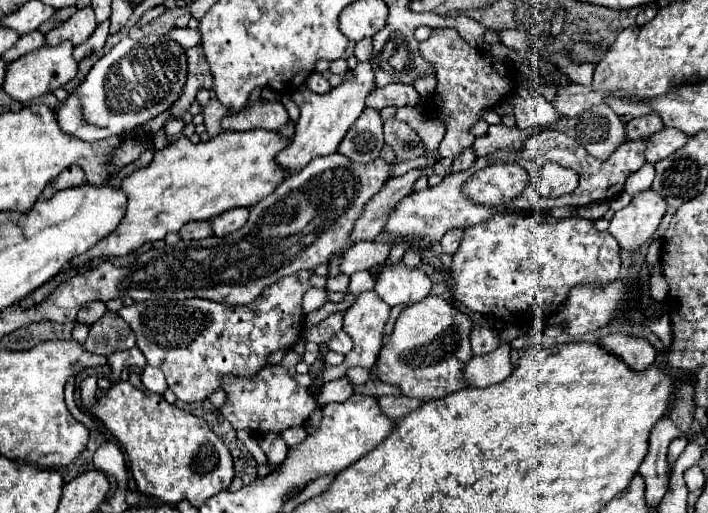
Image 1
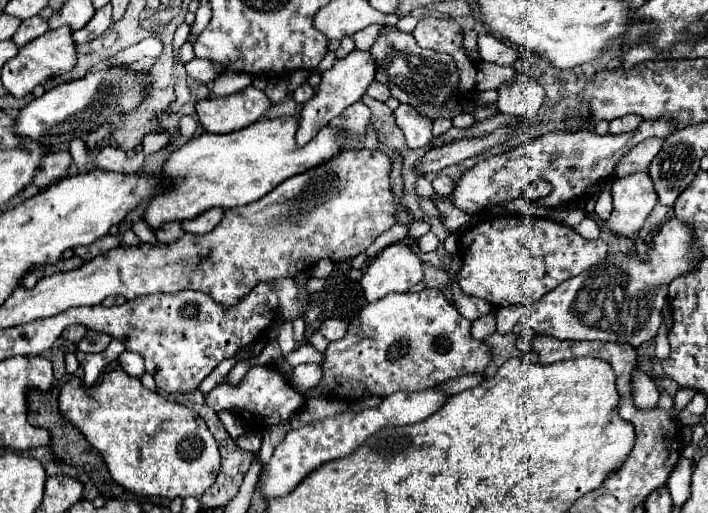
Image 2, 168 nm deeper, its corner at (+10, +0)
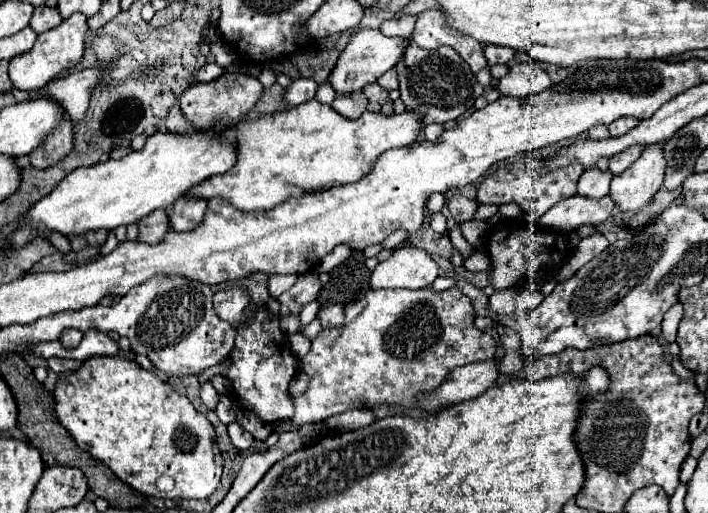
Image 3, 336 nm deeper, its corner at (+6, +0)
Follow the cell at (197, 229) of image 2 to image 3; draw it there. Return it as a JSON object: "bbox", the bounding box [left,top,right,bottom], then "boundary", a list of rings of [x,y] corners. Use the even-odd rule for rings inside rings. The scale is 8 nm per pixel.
{"bbox":[168,197,208,231],"boundary":[[[188,197],[178,199],[178,203],[174,203],[174,207],[168,209],[172,229],[190,231],[190,229],[198,227],[198,223],[202,223],[202,219],[206,215],[206,205],[208,203],[204,199],[188,199]]]}

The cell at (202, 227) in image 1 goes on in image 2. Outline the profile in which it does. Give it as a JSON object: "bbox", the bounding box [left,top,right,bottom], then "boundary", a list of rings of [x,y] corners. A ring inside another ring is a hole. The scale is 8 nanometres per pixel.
{"bbox":[154,221,184,243],"boundary":[[[170,221],[170,223],[164,223],[158,229],[154,229],[154,235],[160,243],[172,243],[174,239],[178,239],[178,235],[184,235],[184,233],[182,233],[182,227],[178,221]]]}

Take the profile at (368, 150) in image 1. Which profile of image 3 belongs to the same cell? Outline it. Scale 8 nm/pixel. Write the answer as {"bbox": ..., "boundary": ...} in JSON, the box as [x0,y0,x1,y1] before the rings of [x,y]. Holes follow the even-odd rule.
{"bbox":[332,91,368,121],"boundary":[[[354,91],[352,95],[346,95],[346,97],[338,95],[332,103],[332,109],[338,111],[342,117],[354,121],[366,111],[366,105],[368,105],[368,99],[362,95],[362,91]]]}

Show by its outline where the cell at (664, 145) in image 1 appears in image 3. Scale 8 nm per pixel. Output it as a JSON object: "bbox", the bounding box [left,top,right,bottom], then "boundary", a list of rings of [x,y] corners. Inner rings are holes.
{"bbox":[610,145,644,175],"boundary":[[[634,145],[634,147],[628,147],[626,151],[614,155],[614,157],[610,159],[610,173],[612,173],[612,175],[618,175],[618,173],[626,171],[626,169],[642,155],[642,151],[644,151],[642,145]]]}

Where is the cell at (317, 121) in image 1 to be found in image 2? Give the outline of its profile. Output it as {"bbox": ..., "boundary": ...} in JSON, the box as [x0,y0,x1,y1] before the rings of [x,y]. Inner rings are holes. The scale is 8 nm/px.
{"bbox":[296,49,376,145],"boundary":[[[354,49],[344,59],[336,59],[336,63],[328,71],[322,73],[318,93],[308,103],[304,103],[302,109],[300,109],[300,127],[296,131],[298,145],[306,145],[308,141],[312,141],[316,137],[316,133],[324,125],[330,123],[330,119],[342,115],[342,111],[346,107],[356,103],[366,93],[366,87],[374,81],[374,77],[376,77],[376,61],[372,59],[370,51]]]}

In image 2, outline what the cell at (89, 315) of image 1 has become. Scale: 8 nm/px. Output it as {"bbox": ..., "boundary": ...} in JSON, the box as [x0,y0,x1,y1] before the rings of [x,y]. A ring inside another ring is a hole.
{"bbox":[62,325,86,343],"boundary":[[[70,325],[64,333],[62,333],[62,339],[66,339],[66,341],[70,341],[70,343],[78,343],[82,337],[84,337],[84,333],[86,333],[86,329],[82,327],[82,325]]]}

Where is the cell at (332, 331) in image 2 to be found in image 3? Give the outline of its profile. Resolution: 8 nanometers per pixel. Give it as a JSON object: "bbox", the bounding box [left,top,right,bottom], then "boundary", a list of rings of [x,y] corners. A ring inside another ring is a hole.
{"bbox":[318,305,344,329],"boundary":[[[326,305],[320,309],[318,319],[324,329],[334,329],[344,323],[344,309],[340,305]]]}

